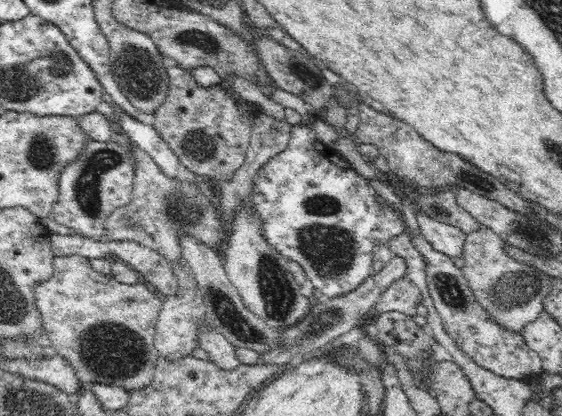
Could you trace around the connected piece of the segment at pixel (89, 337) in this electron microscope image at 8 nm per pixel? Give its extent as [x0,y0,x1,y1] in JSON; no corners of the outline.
[33,256,163,393]

